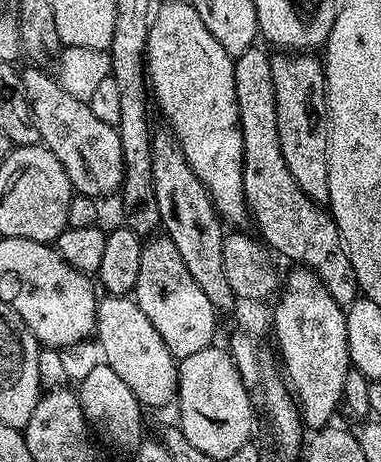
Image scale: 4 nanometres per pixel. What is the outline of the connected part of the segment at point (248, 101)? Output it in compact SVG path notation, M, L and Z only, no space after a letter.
M260 47L242 51L242 55L234 59L234 91L238 99L244 148L242 183L251 220L254 225L256 221L256 229L261 233L259 236L263 244L273 254L281 253L286 260L296 261L292 263L312 270L339 305L352 305L360 293L360 284L350 267L336 220L325 206L310 200L302 187L294 183L294 175L290 175L286 159L282 159L274 103L272 57L264 54Z

